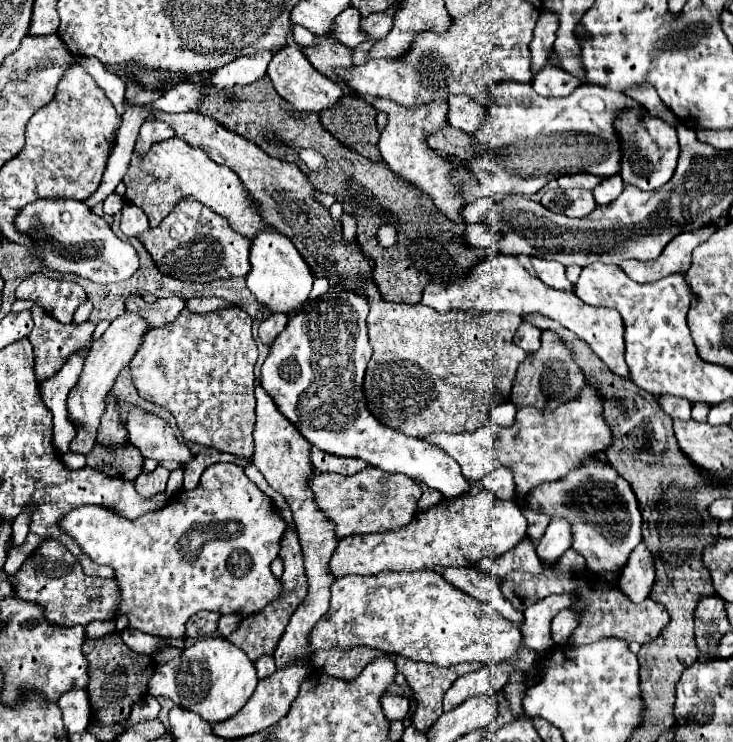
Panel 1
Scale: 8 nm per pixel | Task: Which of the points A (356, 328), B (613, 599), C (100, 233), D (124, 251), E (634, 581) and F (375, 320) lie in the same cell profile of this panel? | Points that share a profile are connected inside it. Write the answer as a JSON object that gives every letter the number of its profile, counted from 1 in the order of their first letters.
{"A":1,"B":2,"C":3,"D":3,"E":4,"F":5}

